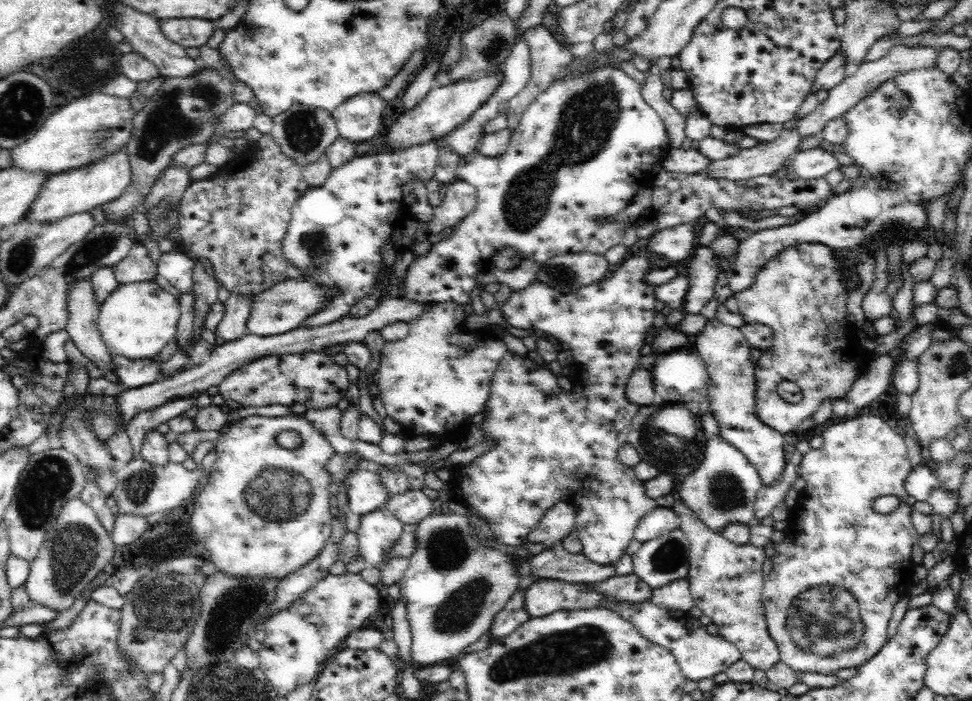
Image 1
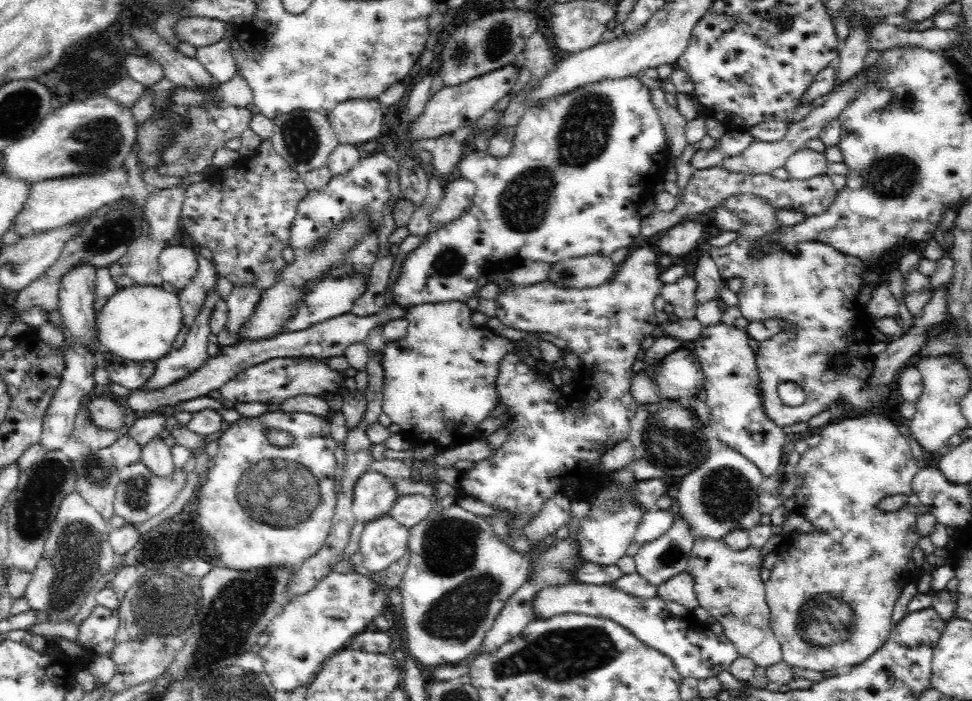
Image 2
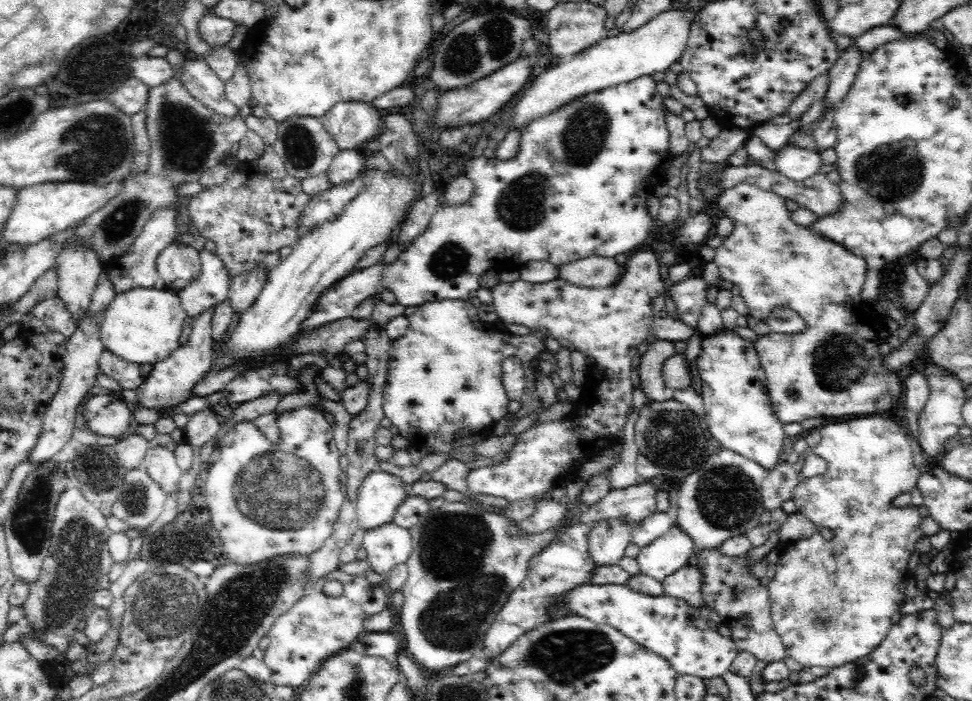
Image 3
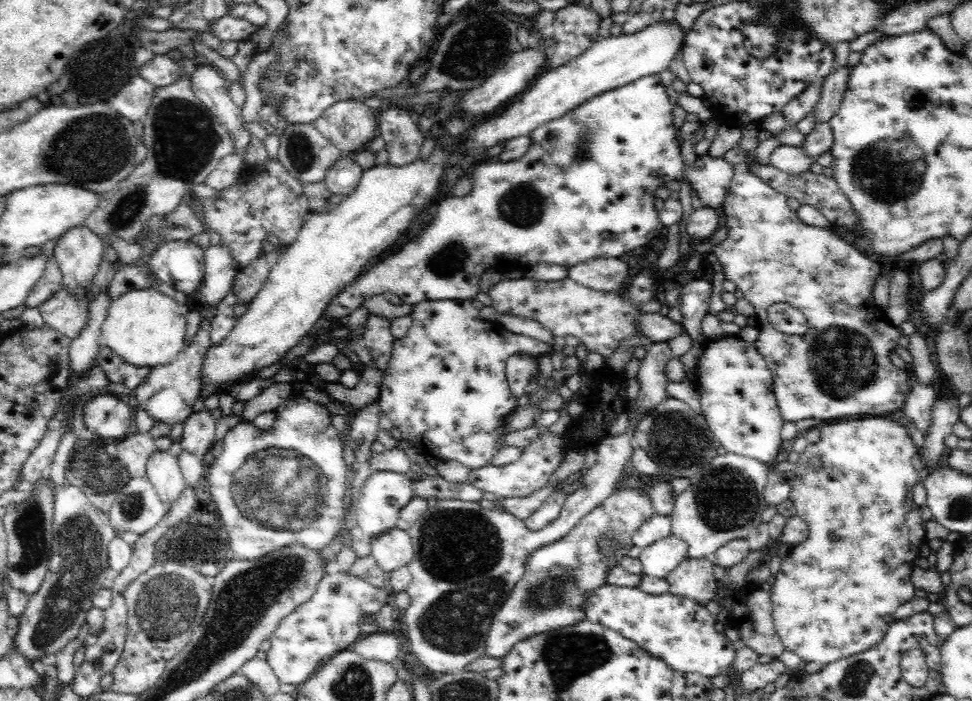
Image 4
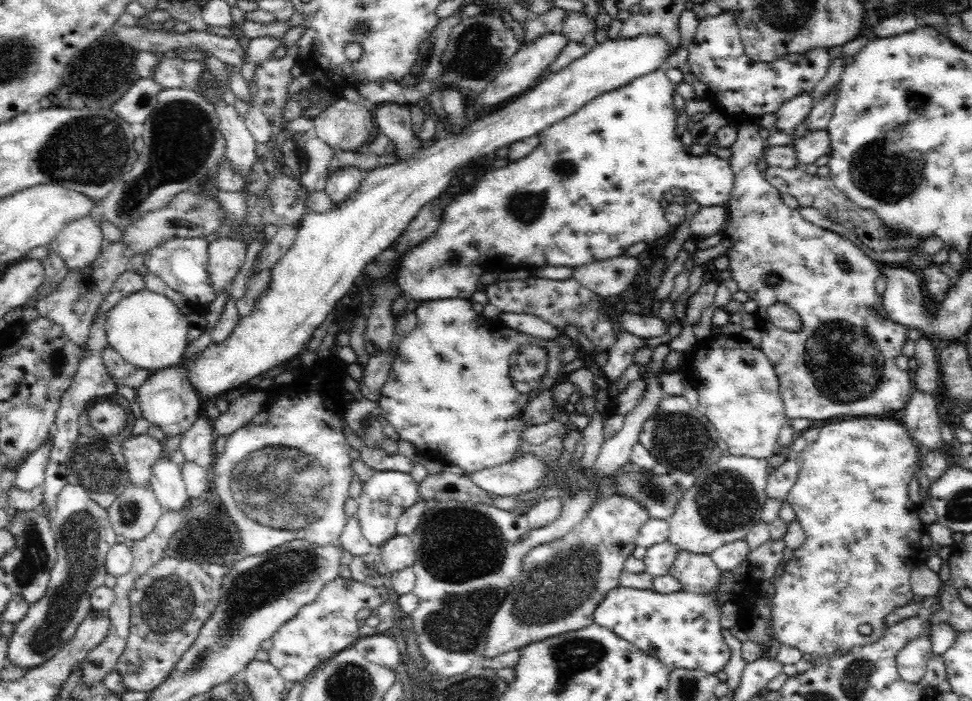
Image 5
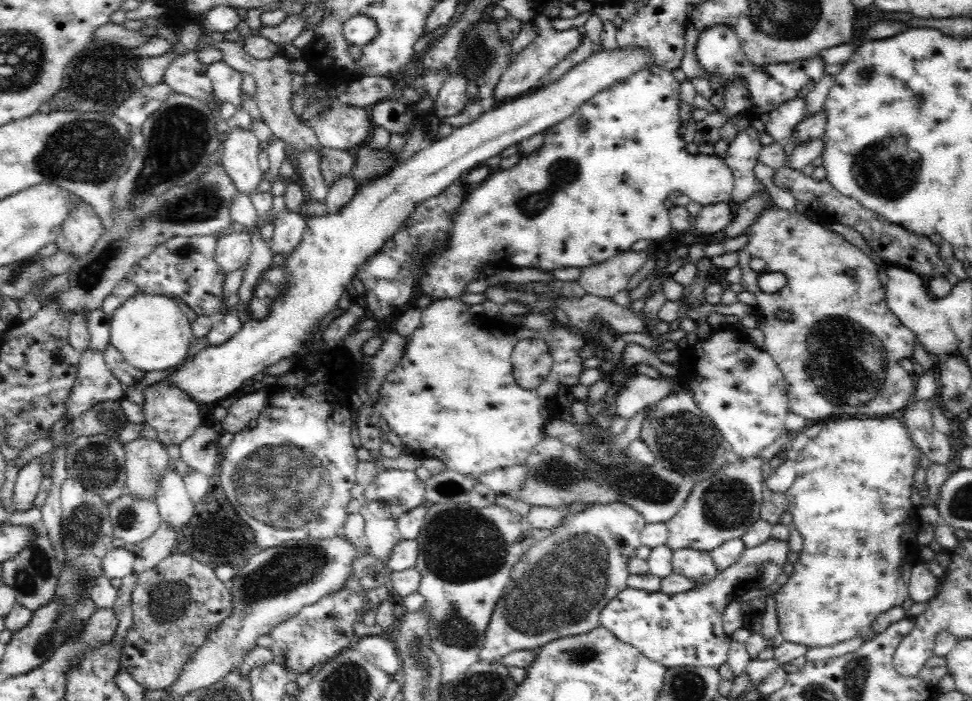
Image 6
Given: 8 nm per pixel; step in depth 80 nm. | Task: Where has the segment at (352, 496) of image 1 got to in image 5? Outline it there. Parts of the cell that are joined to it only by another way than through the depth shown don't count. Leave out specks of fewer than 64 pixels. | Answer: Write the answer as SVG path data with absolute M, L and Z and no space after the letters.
M375 471L362 485L362 493L360 498L357 499L358 510L356 517L362 533L372 545L371 552L376 553L388 538L392 538L396 534L397 520L402 512L418 500L418 483L410 477L410 473Z

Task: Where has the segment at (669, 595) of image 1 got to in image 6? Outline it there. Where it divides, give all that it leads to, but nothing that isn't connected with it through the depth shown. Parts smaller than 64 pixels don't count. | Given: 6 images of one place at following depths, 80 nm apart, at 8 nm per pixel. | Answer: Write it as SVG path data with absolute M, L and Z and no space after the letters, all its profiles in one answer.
M689 548L673 551L672 572L692 581L694 589L709 583L719 573L709 552Z

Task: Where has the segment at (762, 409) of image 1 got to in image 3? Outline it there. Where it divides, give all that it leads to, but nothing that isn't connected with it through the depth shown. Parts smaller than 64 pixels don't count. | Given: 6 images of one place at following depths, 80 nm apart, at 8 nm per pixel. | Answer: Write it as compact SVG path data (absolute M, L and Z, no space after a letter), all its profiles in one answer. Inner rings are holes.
M740 183L726 189L713 207L714 213L736 221L736 230L715 249L713 261L720 270L720 280L740 287L740 297L746 305L747 318L764 320L779 309L790 309L803 322L801 330L770 333L758 338L755 350L764 371L764 385L770 397L770 408L784 424L802 422L808 418L828 416L866 416L901 406L904 372L890 373L882 365L879 346L890 334L884 329L884 317L876 312L874 303L862 300L861 291L867 272L866 261L842 246L794 224L782 197L758 189L756 185ZM794 388L798 398L790 399L786 390Z

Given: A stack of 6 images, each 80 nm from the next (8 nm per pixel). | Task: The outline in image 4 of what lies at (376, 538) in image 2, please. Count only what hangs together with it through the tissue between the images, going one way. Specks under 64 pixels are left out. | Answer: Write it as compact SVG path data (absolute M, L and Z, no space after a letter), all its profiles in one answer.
M394 526L382 532L380 536L368 538L368 543L370 543L370 556L387 574L400 566L406 566L412 560L413 544L409 531Z

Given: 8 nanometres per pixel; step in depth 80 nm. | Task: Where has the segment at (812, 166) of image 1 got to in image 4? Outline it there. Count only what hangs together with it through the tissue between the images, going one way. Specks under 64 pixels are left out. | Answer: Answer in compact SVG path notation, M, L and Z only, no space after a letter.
M780 145L772 152L769 164L779 171L796 176L811 172L811 166L816 158L807 154L804 148L788 145Z

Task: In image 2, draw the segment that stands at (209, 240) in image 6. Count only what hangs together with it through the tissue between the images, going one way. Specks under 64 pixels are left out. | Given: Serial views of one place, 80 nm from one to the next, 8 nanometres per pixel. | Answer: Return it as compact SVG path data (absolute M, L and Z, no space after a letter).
M184 243L164 248L159 255L160 277L183 290L196 277L197 256L197 251Z

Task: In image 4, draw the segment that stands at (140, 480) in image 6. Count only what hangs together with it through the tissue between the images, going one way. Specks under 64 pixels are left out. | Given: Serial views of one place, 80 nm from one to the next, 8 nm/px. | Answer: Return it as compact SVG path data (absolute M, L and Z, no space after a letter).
M150 433L131 434L115 441L117 457L126 467L131 478L142 476L146 472L146 460L156 449L154 437Z

